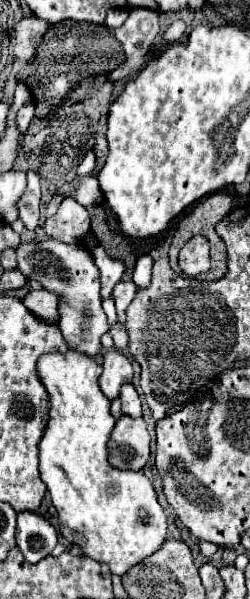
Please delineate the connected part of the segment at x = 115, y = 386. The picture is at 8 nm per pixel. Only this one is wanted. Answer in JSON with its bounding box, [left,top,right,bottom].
[99,350,133,400]

